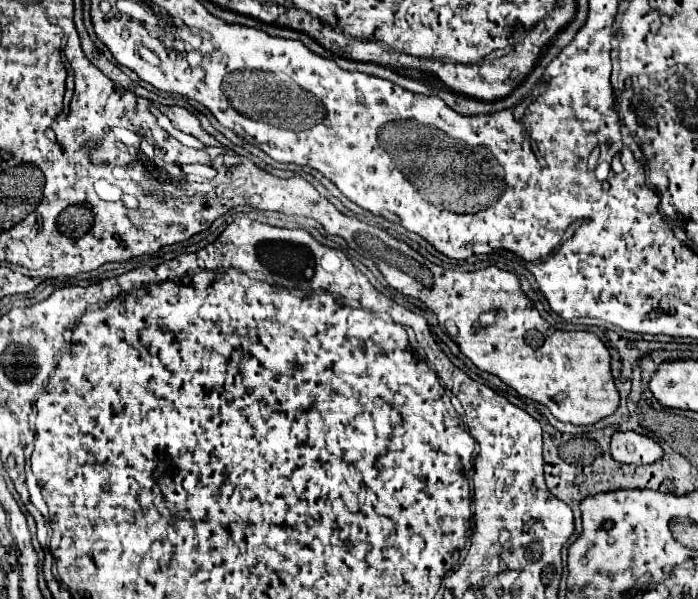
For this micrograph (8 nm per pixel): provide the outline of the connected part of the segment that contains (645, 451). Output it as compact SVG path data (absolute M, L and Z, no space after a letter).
M617 432L611 440L611 456L629 464L653 464L659 462L665 452L651 436L637 432Z

